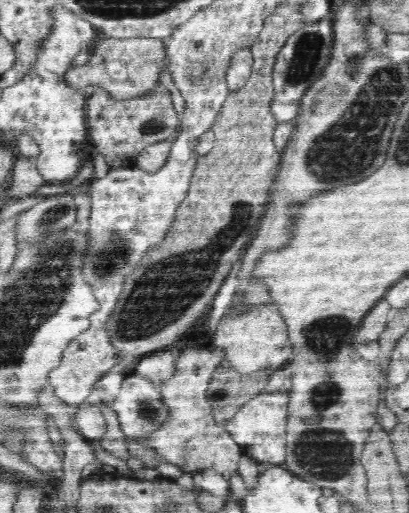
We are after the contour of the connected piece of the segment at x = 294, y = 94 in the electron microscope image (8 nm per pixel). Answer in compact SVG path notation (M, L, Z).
M323 18L317 23L305 25L298 29L279 50L273 67L273 101L271 112L278 123L295 119L300 110L300 101L305 91L321 77L333 51L333 21Z

